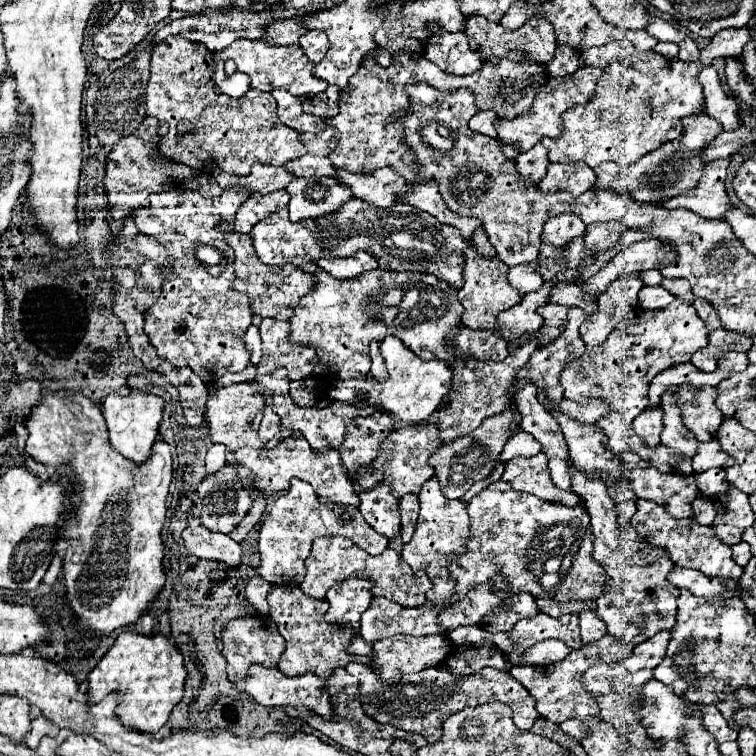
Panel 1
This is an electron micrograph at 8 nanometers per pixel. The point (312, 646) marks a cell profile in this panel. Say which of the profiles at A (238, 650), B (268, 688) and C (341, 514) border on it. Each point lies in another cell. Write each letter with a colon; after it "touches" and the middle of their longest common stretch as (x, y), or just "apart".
A: touches (282, 638)
B: touches (299, 675)
C: touches (286, 584)

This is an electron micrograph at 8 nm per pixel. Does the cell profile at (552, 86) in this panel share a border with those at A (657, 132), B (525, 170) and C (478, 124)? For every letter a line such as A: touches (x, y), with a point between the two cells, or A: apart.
A: touches (569, 108)
B: touches (529, 148)
C: touches (495, 128)

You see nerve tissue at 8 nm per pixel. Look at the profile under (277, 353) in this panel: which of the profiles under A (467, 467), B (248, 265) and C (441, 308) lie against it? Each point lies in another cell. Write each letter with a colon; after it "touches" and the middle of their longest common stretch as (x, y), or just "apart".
A: apart
B: touches (276, 319)
C: touches (303, 344)

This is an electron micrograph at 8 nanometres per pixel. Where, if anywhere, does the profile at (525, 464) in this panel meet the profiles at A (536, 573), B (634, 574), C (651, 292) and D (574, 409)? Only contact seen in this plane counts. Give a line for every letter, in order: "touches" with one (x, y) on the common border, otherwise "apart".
A: touches (537, 496)
B: touches (578, 496)
C: apart
D: apart

